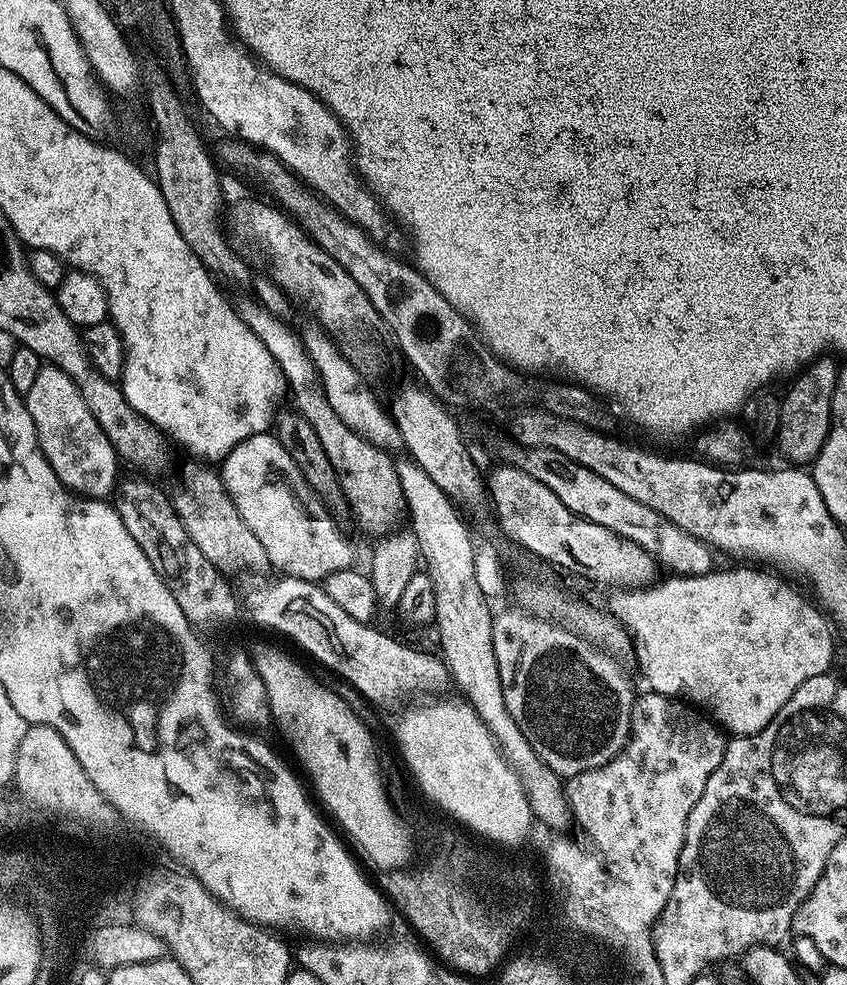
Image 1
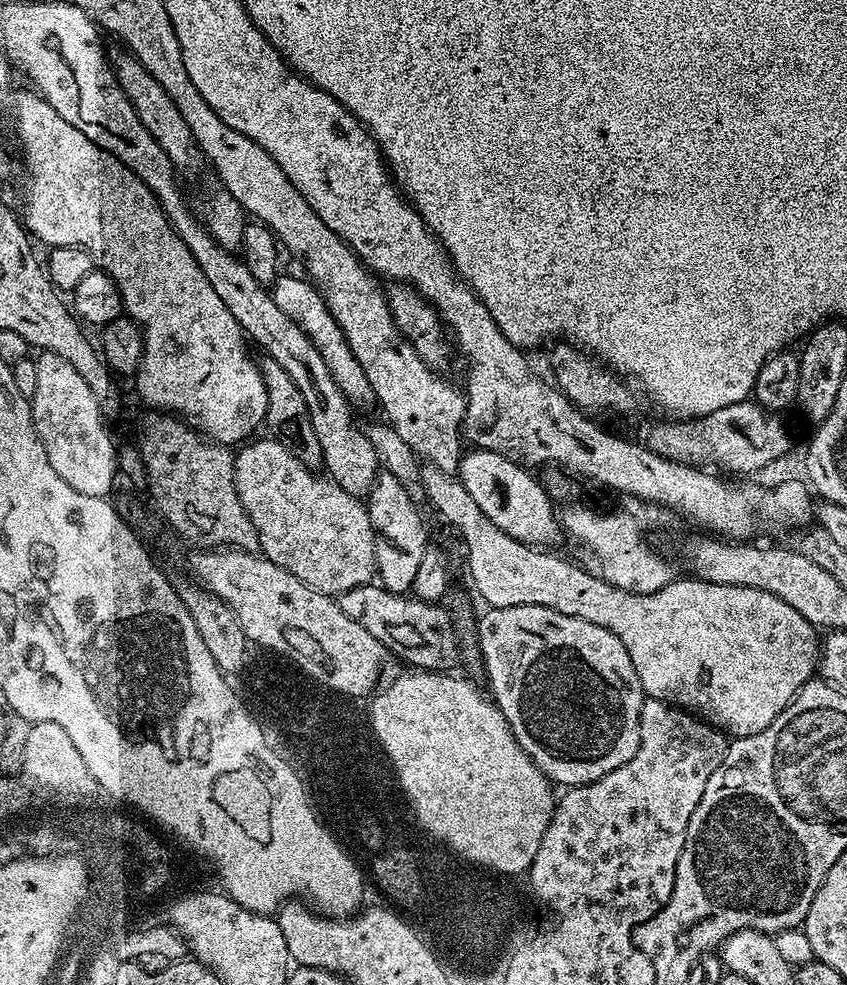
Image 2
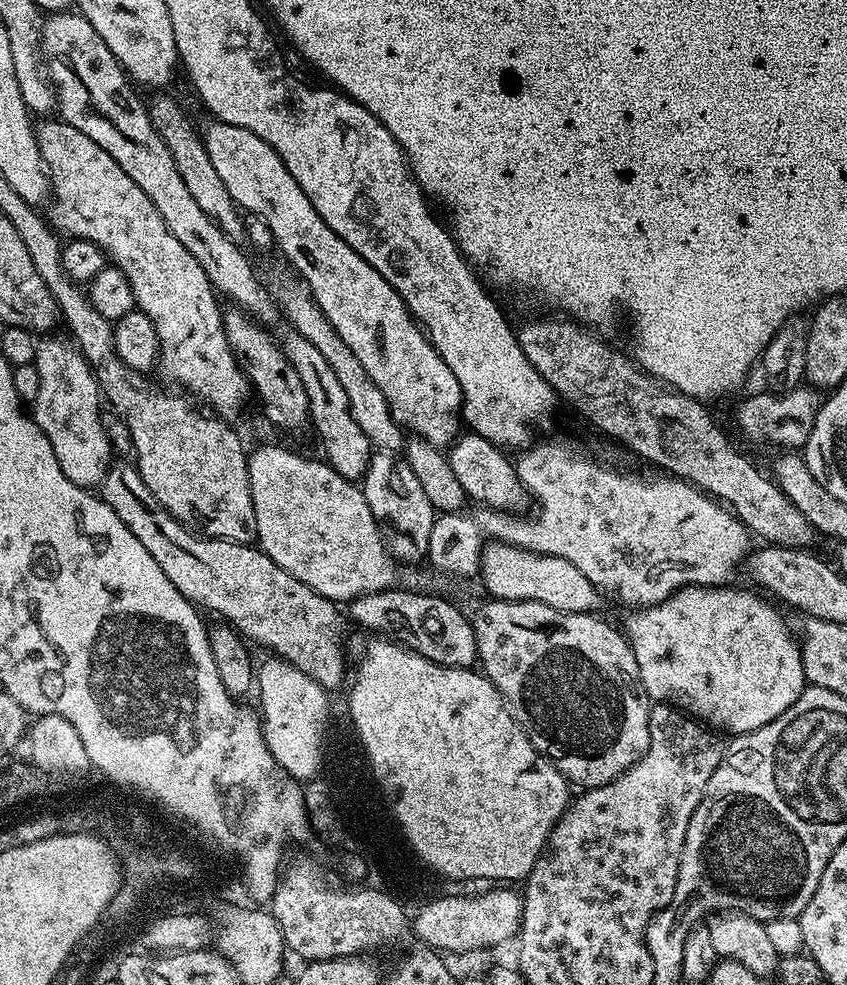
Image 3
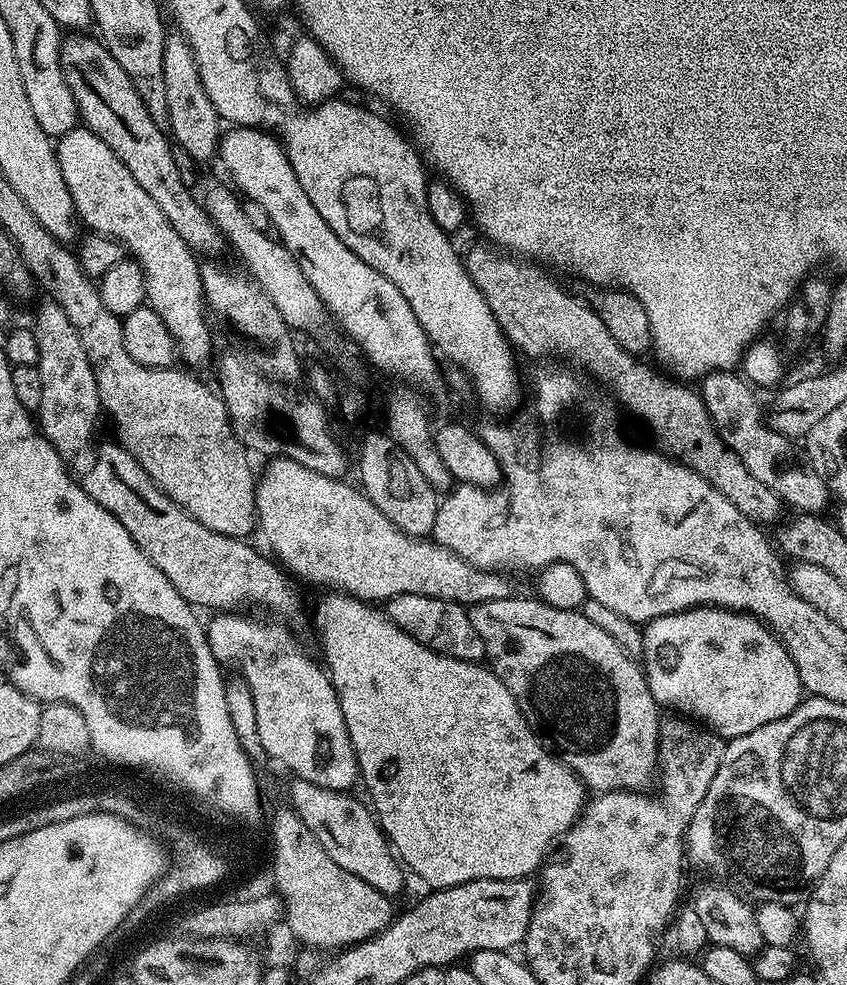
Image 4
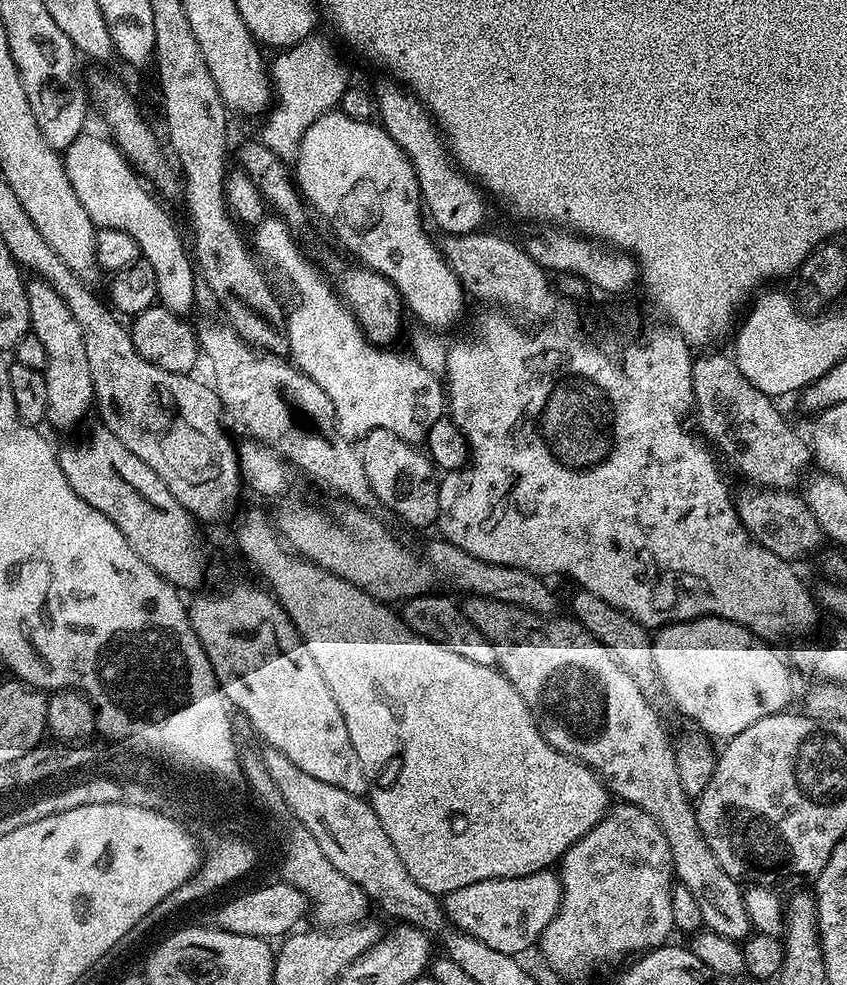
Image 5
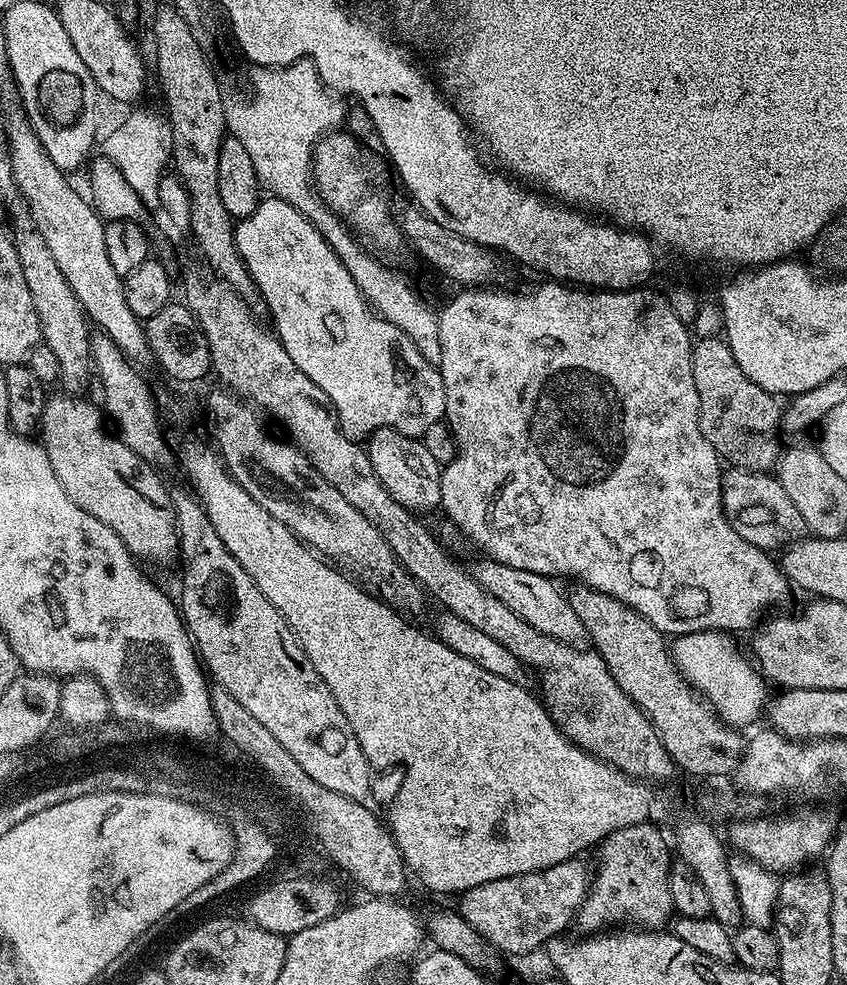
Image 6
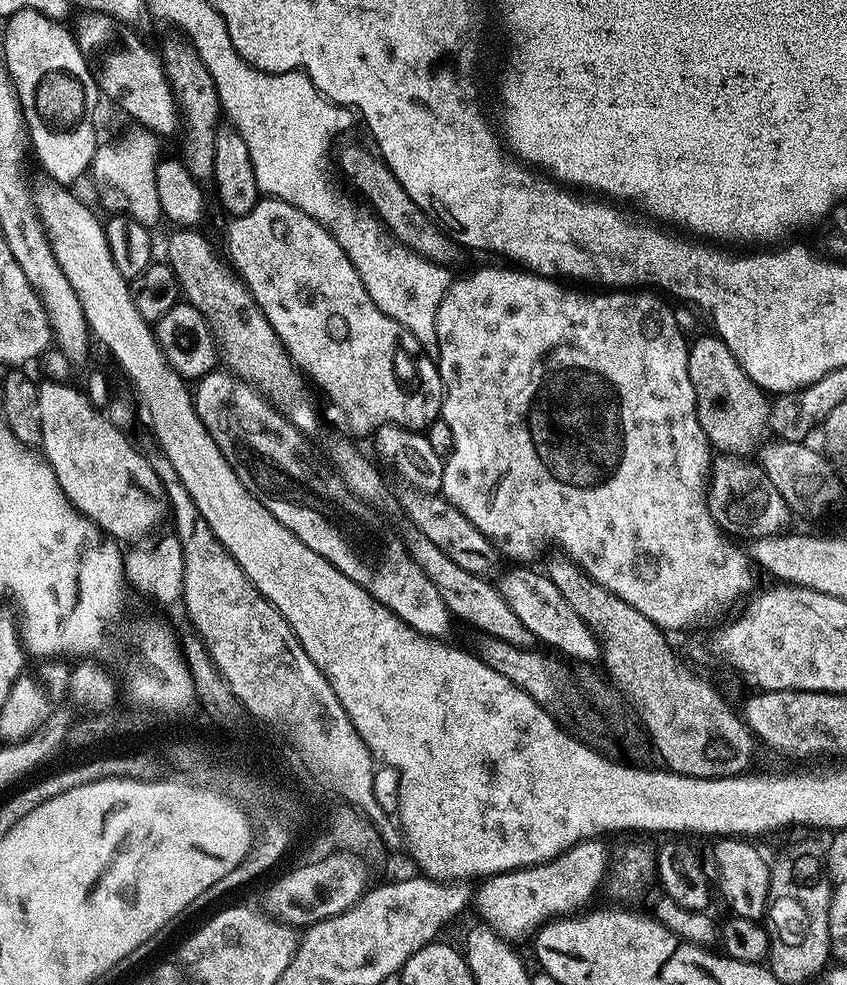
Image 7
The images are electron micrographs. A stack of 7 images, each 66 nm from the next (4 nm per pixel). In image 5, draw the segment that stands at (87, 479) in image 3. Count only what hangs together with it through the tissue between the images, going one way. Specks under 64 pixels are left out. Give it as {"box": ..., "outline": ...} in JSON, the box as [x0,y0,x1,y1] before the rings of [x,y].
{"box":[26,278,96,428],"outline":[[[32,278],[26,284],[28,290],[28,305],[30,306],[30,322],[32,323],[31,335],[37,336],[46,350],[47,368],[43,374],[46,378],[46,398],[48,399],[47,423],[56,428],[72,428],[84,415],[94,408],[96,395],[94,394],[94,382],[90,378],[90,362],[86,362],[86,342],[82,334],[82,326],[78,324],[78,318],[70,312],[70,306],[66,304],[54,290],[54,286],[39,278]]]}

